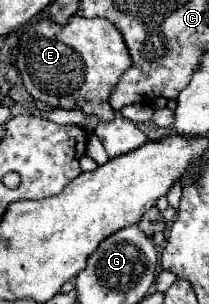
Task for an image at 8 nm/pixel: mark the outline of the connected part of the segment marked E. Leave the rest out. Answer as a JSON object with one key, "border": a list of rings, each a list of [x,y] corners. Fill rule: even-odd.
{"border":[[[72,16],[70,24],[66,26],[58,26],[50,18],[44,18],[38,24],[30,26],[20,38],[18,60],[16,60],[16,68],[22,76],[22,82],[34,100],[54,108],[78,108],[86,114],[104,116],[104,120],[114,118],[114,110],[110,106],[110,94],[118,84],[120,76],[130,68],[130,64],[132,60],[126,50],[126,44],[122,42],[118,30],[110,26],[110,22],[106,22],[104,18],[86,20],[78,16]]]}

